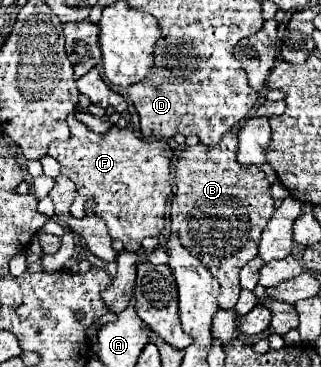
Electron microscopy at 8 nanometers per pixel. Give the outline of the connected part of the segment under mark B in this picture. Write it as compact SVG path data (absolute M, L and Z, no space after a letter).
M228 133L216 147L208 147L202 143L186 147L176 161L176 193L170 207L172 233L188 251L192 251L196 259L206 263L210 273L218 279L218 303L222 309L234 309L240 295L238 273L250 259L256 257L260 233L266 227L268 219L274 215L274 199L270 197L270 183L266 181L264 171L260 167L240 167L240 163L236 161L236 151L238 139L234 137L234 133Z

